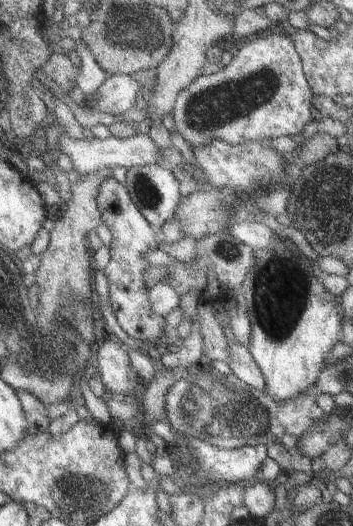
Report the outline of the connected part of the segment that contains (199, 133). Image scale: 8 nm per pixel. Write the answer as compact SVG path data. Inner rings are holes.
M280 29L262 30L239 47L223 70L213 75L203 74L183 91L174 110L176 128L193 148L211 144L219 138L231 144L241 144L246 140L294 136L301 134L305 125L313 121L312 95L292 37Z

